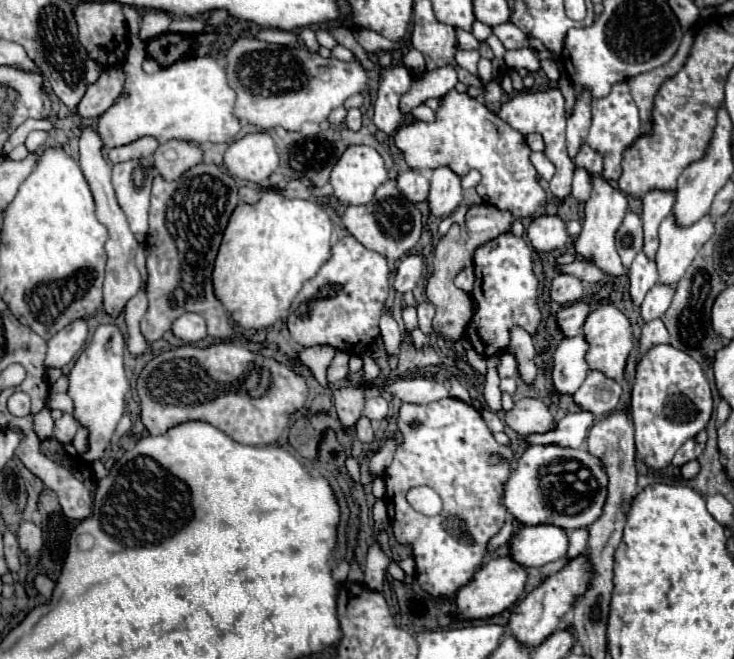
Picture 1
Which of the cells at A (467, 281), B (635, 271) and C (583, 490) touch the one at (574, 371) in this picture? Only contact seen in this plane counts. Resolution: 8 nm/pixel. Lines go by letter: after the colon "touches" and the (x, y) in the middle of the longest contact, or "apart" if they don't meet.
A: apart
B: apart
C: apart

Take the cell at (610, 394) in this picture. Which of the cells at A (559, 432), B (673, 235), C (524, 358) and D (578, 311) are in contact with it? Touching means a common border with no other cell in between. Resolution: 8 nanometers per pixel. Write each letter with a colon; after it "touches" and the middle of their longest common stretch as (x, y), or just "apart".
A: touches (589, 412)
B: apart
C: apart
D: apart

